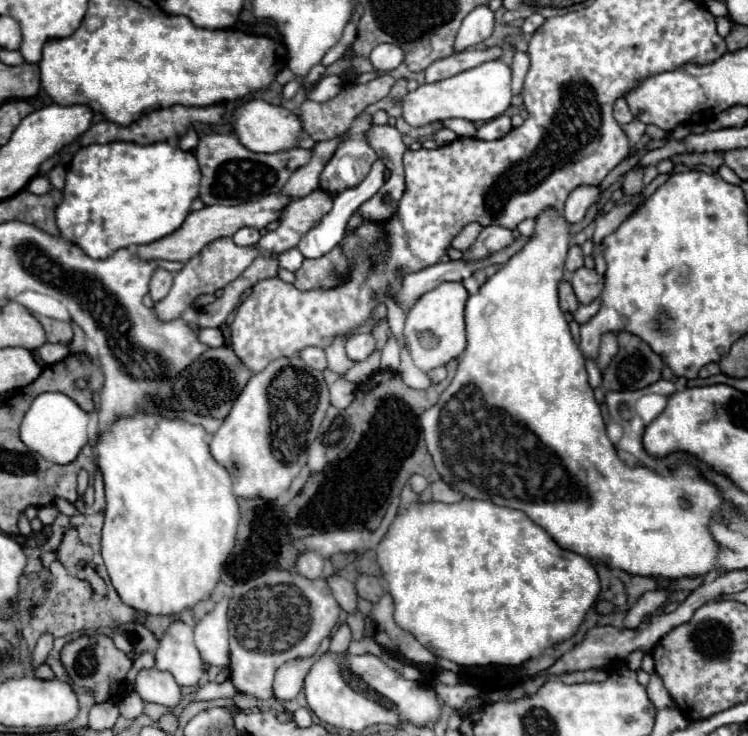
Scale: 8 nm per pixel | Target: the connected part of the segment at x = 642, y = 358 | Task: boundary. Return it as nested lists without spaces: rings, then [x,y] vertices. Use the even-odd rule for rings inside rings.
[[[619,332],[619,352],[603,374],[605,392],[639,390],[661,378],[663,360],[637,336]]]

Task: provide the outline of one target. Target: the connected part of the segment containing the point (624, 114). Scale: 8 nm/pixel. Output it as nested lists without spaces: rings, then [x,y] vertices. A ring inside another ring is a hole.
[[[619,98],[619,100],[615,102],[615,120],[617,120],[619,124],[629,124],[629,122],[633,120],[633,114],[629,112],[627,102],[625,102],[623,98]]]

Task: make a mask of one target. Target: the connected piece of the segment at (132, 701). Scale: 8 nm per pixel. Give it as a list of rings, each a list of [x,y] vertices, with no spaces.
[[[129,692],[121,702],[119,702],[119,710],[121,710],[121,716],[133,720],[137,716],[143,714],[143,698],[137,694],[137,692]]]

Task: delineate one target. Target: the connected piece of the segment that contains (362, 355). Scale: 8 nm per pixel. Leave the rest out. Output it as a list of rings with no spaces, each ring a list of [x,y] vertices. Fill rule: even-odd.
[[[355,332],[347,338],[345,348],[347,348],[347,356],[351,360],[361,362],[375,350],[375,338],[371,336],[371,332]]]

